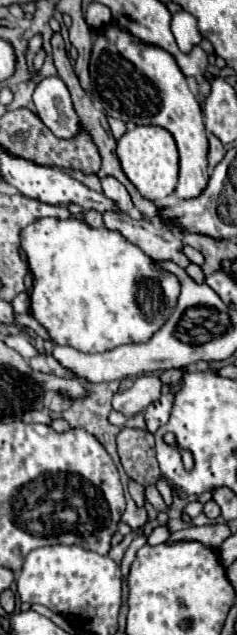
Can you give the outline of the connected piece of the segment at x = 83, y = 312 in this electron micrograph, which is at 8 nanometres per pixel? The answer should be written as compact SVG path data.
M37 219L21 231L21 247L33 273L31 289L31 315L49 333L51 341L69 347L99 347L101 351L125 345L143 343L167 321L179 295L179 281L175 275L159 269L139 247L125 241L119 233L91 229L79 219Z

